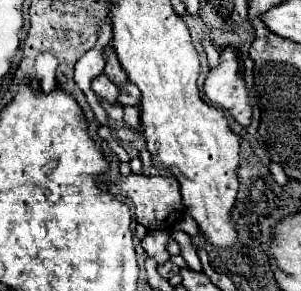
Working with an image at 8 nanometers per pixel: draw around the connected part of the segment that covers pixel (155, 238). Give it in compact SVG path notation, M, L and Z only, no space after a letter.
M149 231L145 235L145 239L141 241L141 247L143 247L145 255L151 257L151 259L159 259L159 261L169 259L169 253L165 249L167 239L169 239L167 231Z

